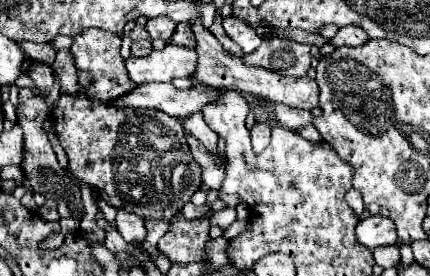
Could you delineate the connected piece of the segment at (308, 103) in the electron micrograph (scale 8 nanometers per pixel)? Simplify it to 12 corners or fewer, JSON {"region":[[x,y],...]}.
{"region":[[194,20],[190,80],[312,110],[318,84],[246,66]]}

